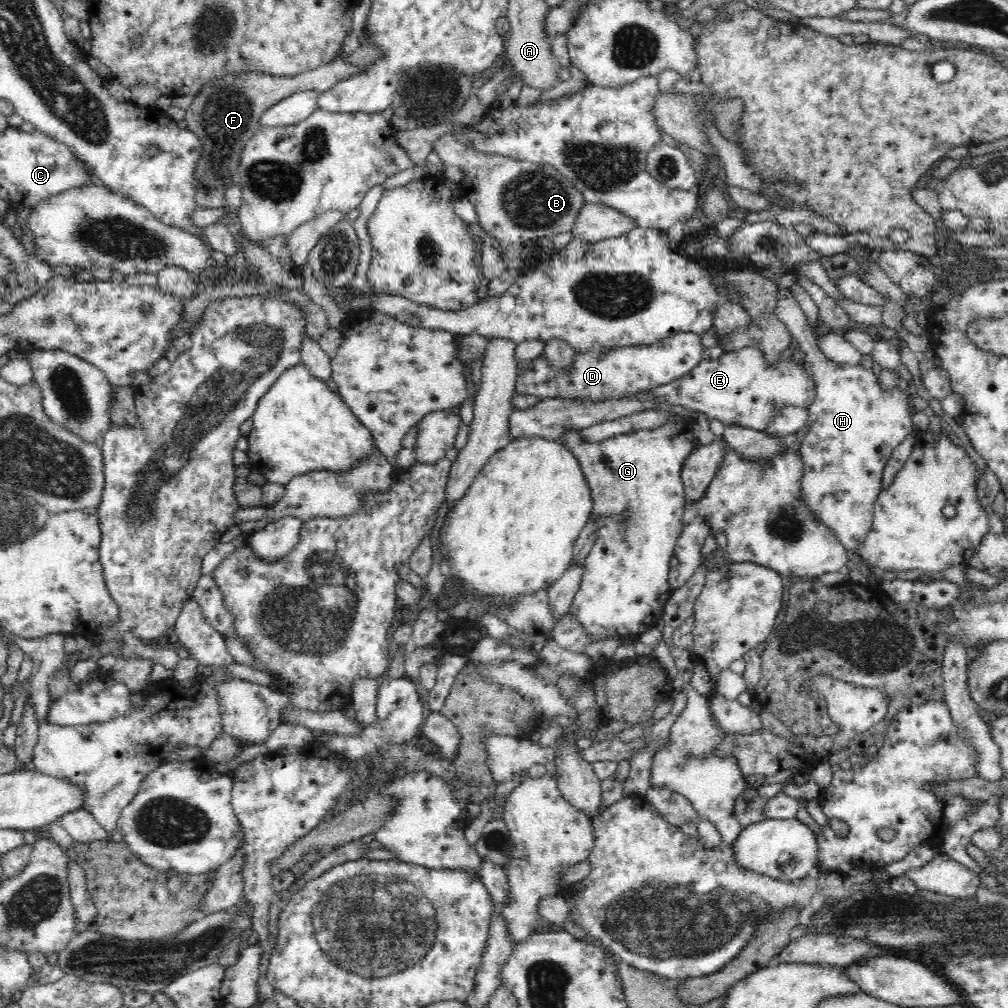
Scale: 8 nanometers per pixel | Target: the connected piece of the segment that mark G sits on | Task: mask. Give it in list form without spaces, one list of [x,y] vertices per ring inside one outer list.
[[[679,416],[665,425],[616,434],[600,440],[600,443],[584,443],[579,430],[568,432],[562,440],[580,462],[582,473],[592,490],[593,513],[599,524],[590,554],[582,563],[584,574],[580,589],[569,608],[572,617],[584,625],[593,639],[617,634],[627,641],[638,639],[640,634],[648,632],[662,619],[664,605],[671,596],[670,560],[674,557],[681,535],[687,501],[681,480],[682,466],[695,448],[696,439],[692,430],[696,424],[693,418]]]

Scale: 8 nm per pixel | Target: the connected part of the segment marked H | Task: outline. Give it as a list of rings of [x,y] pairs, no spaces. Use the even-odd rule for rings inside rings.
[[[760,250],[748,253],[746,258],[747,262],[766,270],[767,274],[779,280],[777,288],[780,290],[777,292],[778,302],[774,313],[787,326],[797,350],[802,350],[806,354],[801,361],[801,366],[810,373],[812,382],[816,383],[816,398],[807,408],[806,426],[809,426],[809,431],[799,448],[799,454],[804,462],[804,477],[801,481],[802,501],[805,503],[805,508],[811,510],[811,516],[820,520],[821,524],[826,524],[832,534],[840,539],[844,548],[850,551],[858,550],[864,544],[873,524],[875,502],[882,492],[884,468],[893,453],[900,447],[902,440],[914,431],[911,419],[914,413],[910,399],[912,392],[901,390],[897,386],[892,390],[884,390],[879,385],[877,375],[872,373],[872,369],[854,364],[838,365],[821,351],[818,340],[806,321],[804,311],[789,290],[787,276],[784,274],[784,262],[775,252]]]

